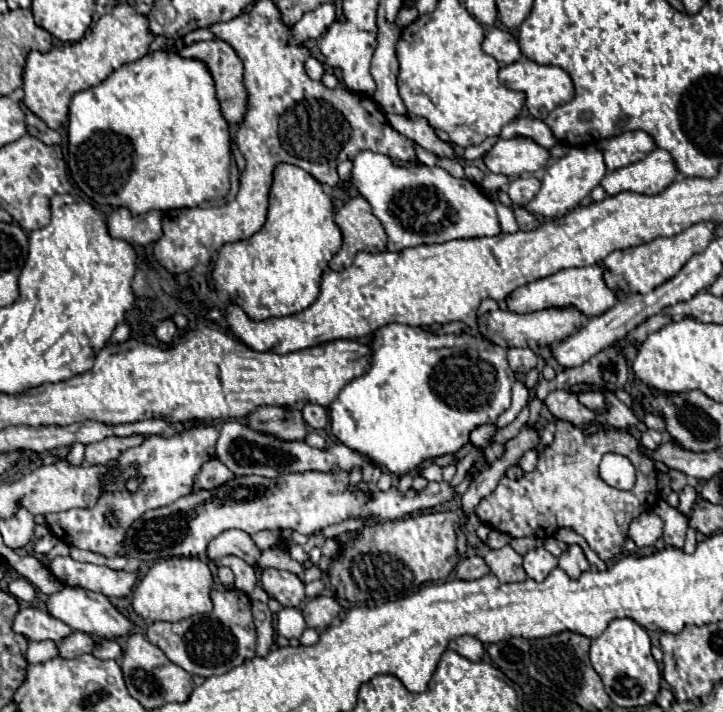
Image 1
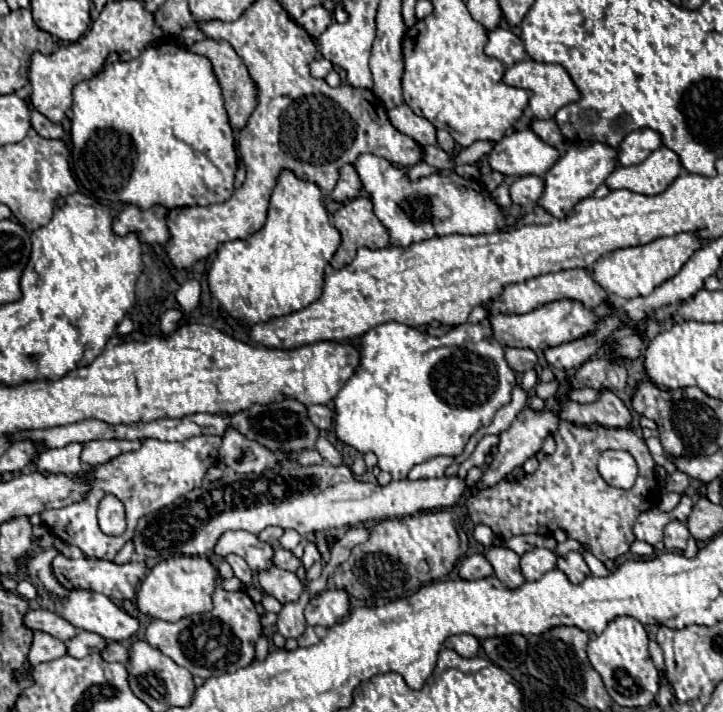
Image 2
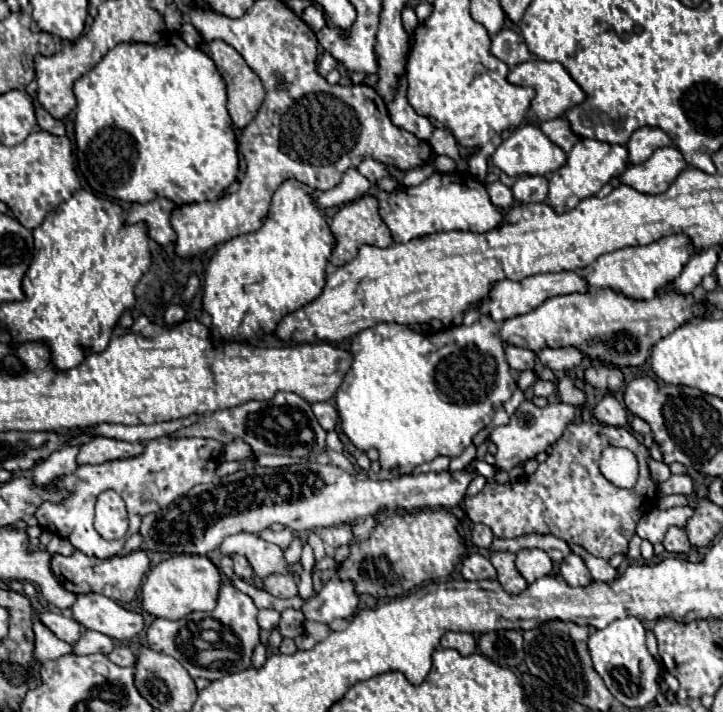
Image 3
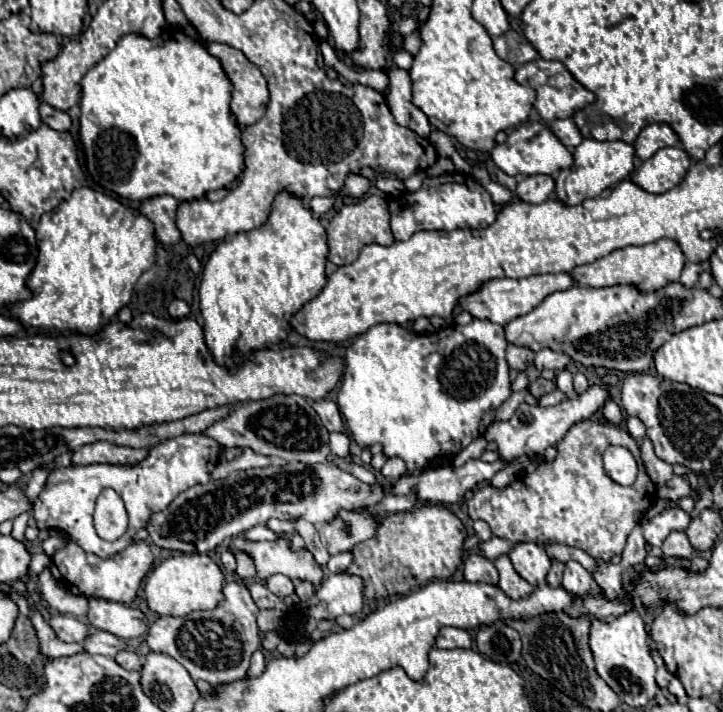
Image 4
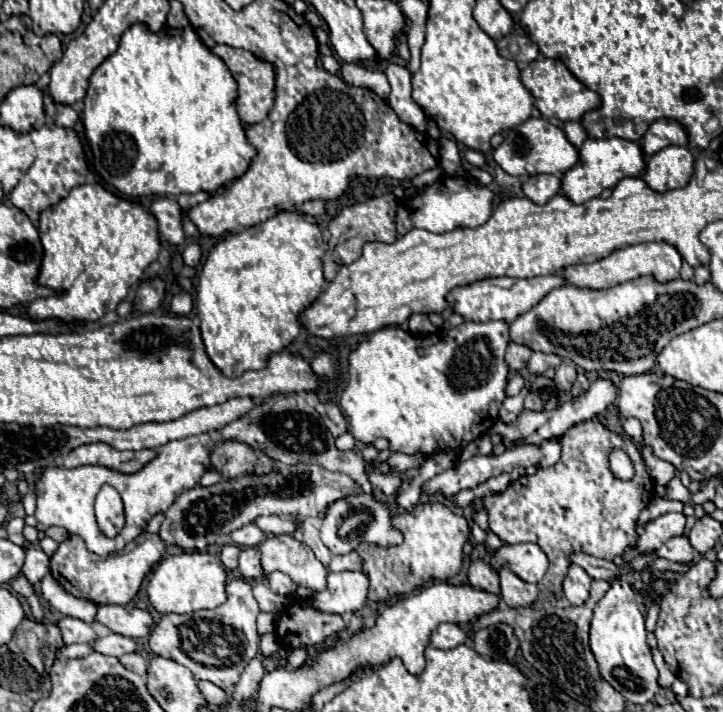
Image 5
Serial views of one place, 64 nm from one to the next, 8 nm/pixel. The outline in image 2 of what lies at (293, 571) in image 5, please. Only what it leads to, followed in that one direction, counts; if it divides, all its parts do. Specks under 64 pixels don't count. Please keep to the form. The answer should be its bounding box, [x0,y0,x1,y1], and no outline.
[214,530,274,572]

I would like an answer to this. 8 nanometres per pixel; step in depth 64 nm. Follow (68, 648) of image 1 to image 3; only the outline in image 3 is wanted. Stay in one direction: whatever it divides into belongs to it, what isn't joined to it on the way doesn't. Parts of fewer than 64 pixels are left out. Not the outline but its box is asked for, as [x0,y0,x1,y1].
[74,630,116,654]

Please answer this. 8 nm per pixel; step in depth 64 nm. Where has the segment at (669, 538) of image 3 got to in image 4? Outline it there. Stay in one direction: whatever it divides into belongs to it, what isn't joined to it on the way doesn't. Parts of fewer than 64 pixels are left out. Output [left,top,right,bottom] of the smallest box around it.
[662,532,694,558]

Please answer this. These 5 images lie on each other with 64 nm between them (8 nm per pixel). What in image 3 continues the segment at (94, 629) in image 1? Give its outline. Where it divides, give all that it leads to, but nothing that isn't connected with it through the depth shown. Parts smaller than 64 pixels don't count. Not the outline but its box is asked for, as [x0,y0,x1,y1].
[72,594,144,640]

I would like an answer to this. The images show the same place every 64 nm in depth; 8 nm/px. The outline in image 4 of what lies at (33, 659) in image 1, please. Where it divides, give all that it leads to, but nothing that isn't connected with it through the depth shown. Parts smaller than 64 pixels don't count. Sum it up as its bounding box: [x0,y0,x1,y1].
[30,608,84,658]

